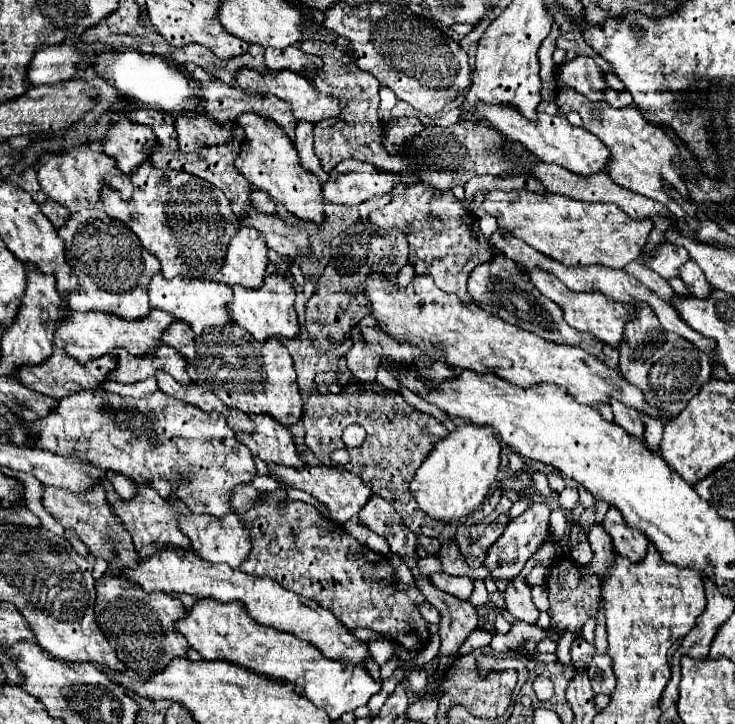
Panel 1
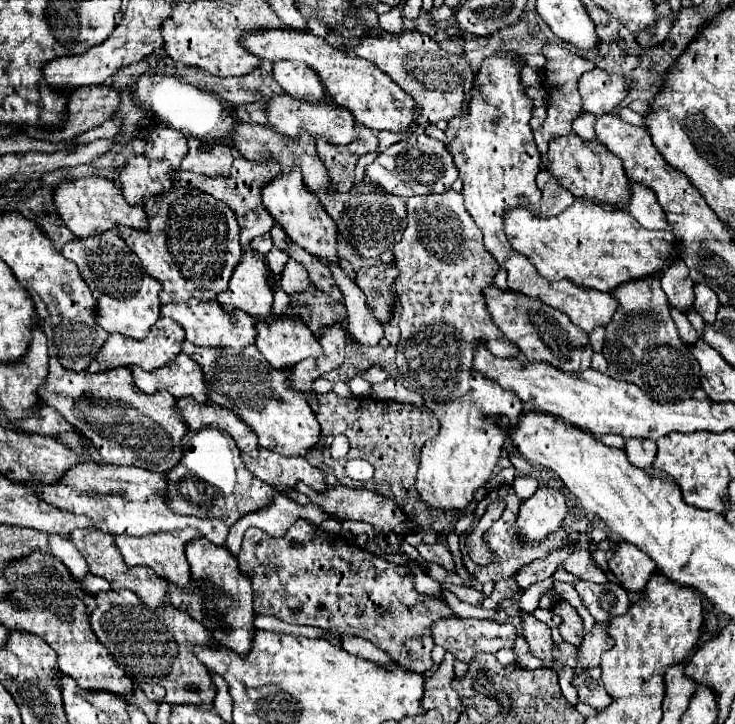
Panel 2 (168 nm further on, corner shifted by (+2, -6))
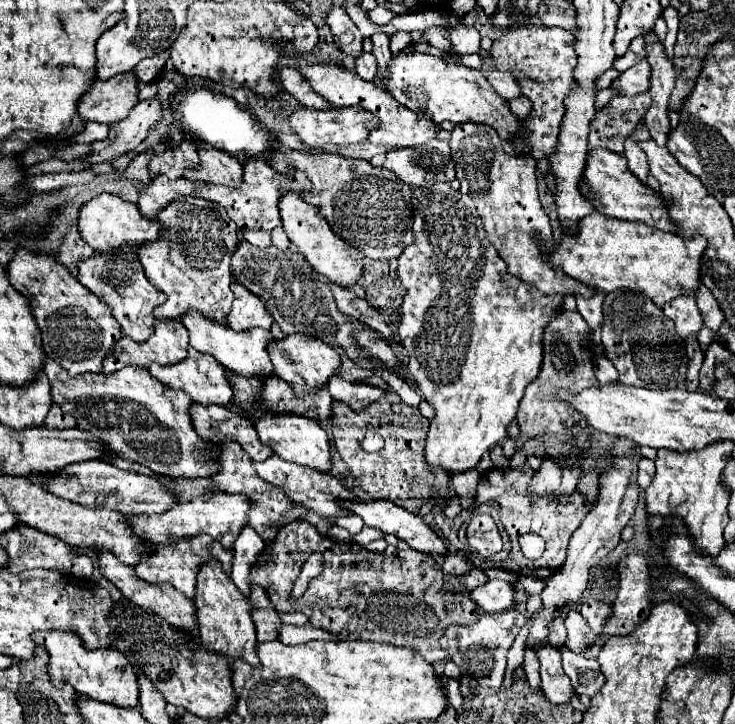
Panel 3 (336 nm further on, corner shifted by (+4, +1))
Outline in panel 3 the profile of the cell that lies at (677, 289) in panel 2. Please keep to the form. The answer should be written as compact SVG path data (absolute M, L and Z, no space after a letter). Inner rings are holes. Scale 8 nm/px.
M683 296L683 298L675 298L667 304L661 306L663 314L673 320L675 324L675 332L679 334L679 338L685 342L689 336L697 336L697 332L701 330L703 322L701 322L701 312L695 304L695 296Z

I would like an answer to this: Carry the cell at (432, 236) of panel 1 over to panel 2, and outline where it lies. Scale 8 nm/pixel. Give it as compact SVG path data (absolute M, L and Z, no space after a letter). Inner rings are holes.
M453 189L439 195L407 199L407 229L403 231L403 239L393 245L393 255L395 265L399 267L395 289L403 305L403 315L399 321L401 339L397 345L397 367L407 385L423 395L425 405L437 415L441 423L439 435L427 441L421 449L421 463L415 487L419 491L419 497L429 507L465 513L473 503L475 491L491 479L501 455L501 447L507 437L507 433L501 431L501 427L497 427L495 423L491 423L487 415L507 415L509 423L515 425L519 413L523 411L521 401L511 391L505 391L497 383L491 383L489 379L481 377L471 369L471 349L477 339L483 339L491 353L497 357L511 357L519 353L519 349L509 339L505 339L501 331L493 325L485 309L485 301L481 297L483 287L493 283L499 265L493 259L493 255L485 251L481 231L463 207L463 195L455 193Z

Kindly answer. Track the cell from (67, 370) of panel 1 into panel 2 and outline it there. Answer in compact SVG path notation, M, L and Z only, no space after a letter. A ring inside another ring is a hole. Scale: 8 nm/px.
M51 357L49 379L39 395L41 403L55 407L111 465L135 465L147 471L165 473L181 459L181 439L187 433L187 425L177 415L173 395L165 391L145 395L133 383L129 367L101 373L75 373L61 367L61 363Z

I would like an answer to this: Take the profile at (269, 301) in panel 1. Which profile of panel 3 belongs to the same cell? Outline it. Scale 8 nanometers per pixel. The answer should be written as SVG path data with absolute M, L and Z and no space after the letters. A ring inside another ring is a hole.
M293 334L283 340L273 340L269 346L269 354L275 366L275 374L287 384L291 384L297 398L315 394L319 388L327 386L329 380L339 374L337 368L341 366L341 354L335 346L323 344L321 340L313 340L311 336L303 336L303 334ZM285 354L289 354L291 360L287 360Z

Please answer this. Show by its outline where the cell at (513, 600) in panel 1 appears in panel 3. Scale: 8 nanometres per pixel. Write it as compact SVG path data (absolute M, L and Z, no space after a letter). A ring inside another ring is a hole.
M551 644L537 648L541 662L541 692L551 704L567 704L575 690L571 688L569 676L561 668L561 654Z

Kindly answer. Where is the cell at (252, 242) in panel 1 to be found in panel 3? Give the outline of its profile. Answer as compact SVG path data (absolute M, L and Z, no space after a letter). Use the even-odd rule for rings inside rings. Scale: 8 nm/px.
M235 282L231 284L231 292L235 294L235 300L233 300L233 308L227 318L227 324L233 330L239 330L239 332L245 332L251 328L271 330L273 318L271 314L267 314L263 302L255 294L247 292L241 284L235 284Z

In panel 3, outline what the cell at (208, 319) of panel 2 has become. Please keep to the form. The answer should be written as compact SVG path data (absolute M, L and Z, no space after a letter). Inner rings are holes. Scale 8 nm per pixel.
M189 312L183 318L183 324L191 334L191 346L195 350L215 356L225 368L233 370L235 374L245 376L245 378L273 376L273 364L271 364L271 358L269 358L269 352L267 352L269 342L273 342L273 336L271 336L269 330L253 328L249 332L235 332L227 324L217 324L213 320L203 318L199 312Z

